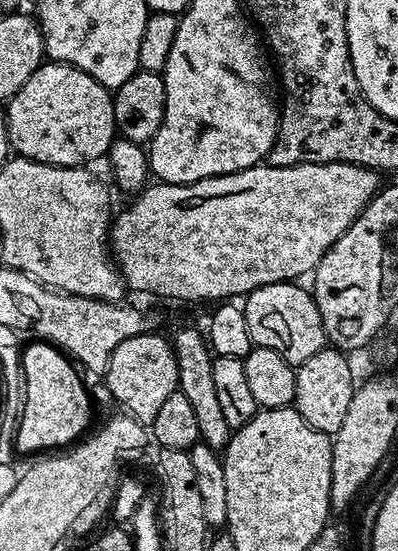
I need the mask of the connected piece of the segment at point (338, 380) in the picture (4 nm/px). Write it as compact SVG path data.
M328 345L322 351L313 353L309 361L298 364L297 393L294 409L313 429L334 437L337 429L345 422L345 412L349 409L349 401L353 401L353 393L357 379L351 376L351 363L344 352Z

